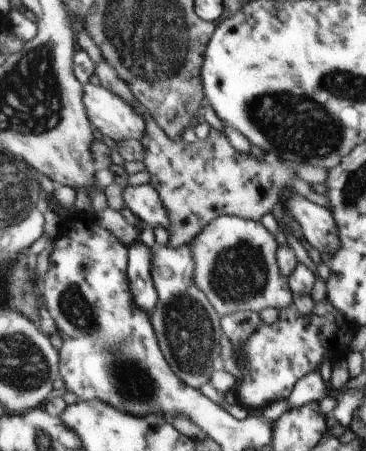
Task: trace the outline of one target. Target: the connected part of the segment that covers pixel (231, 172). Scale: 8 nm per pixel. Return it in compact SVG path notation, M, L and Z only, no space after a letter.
M106 58L96 66L95 74L102 85L126 99L147 120L147 130L141 139L145 146L144 166L150 171L150 184L155 187L168 212L170 226L167 230L166 247L188 245L210 222L220 215L236 215L243 219L259 222L260 217L270 213L279 202L279 192L292 186L292 178L297 176L306 184L322 184L327 179L327 170L308 163L301 163L294 171L288 164L269 164L256 160L248 153L239 153L228 141L224 133L209 127L204 140L186 143L169 139L155 123L152 115L136 100L130 85L124 82L118 71Z

